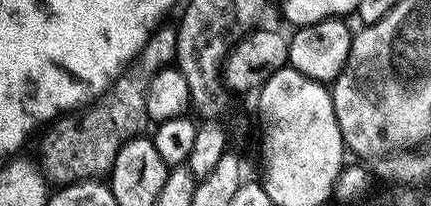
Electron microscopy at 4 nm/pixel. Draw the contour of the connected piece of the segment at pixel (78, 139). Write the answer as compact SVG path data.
M160 25L149 36L137 57L94 104L82 112L56 118L42 131L37 165L48 183L76 183L82 179L99 180L110 175L123 143L140 137L146 131L143 129L149 126L149 119L145 112L145 92L149 92L149 80L153 80L159 70L172 65L177 52L175 26L167 25Z

